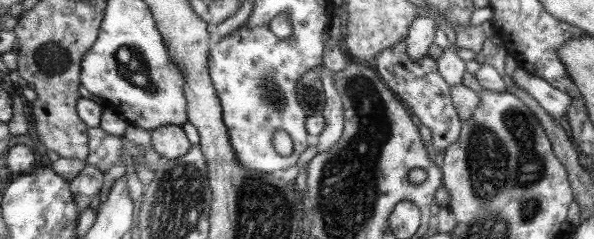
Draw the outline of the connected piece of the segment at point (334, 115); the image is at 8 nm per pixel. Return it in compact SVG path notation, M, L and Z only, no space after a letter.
M333 73L324 77L323 91L326 97L326 103L321 113L325 119L324 131L315 138L316 150L318 154L329 151L342 137L345 117L344 105L342 105L342 97L340 91L334 83Z

